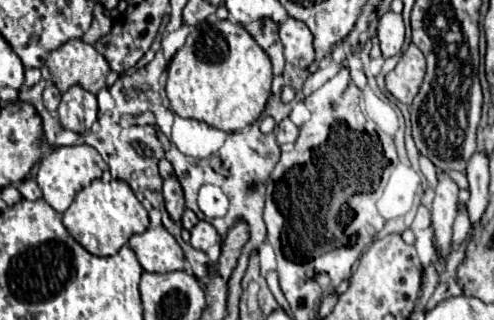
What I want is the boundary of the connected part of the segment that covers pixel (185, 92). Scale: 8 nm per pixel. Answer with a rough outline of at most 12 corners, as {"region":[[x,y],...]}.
{"region":[[231,21],[197,25],[167,65],[179,117],[257,121],[271,61]]}

